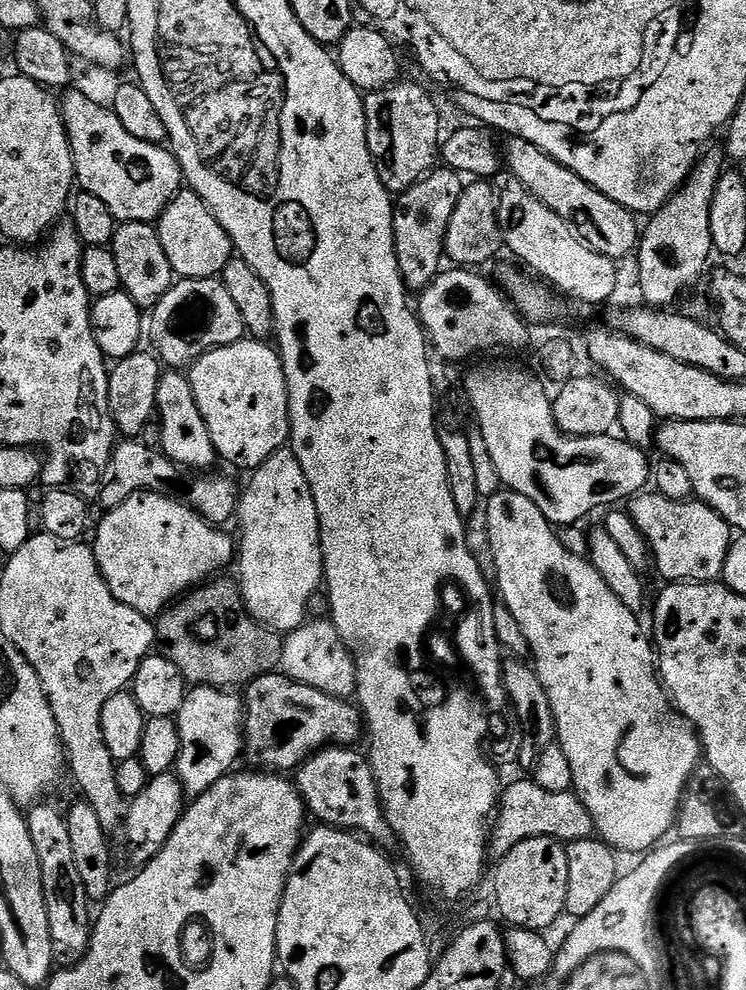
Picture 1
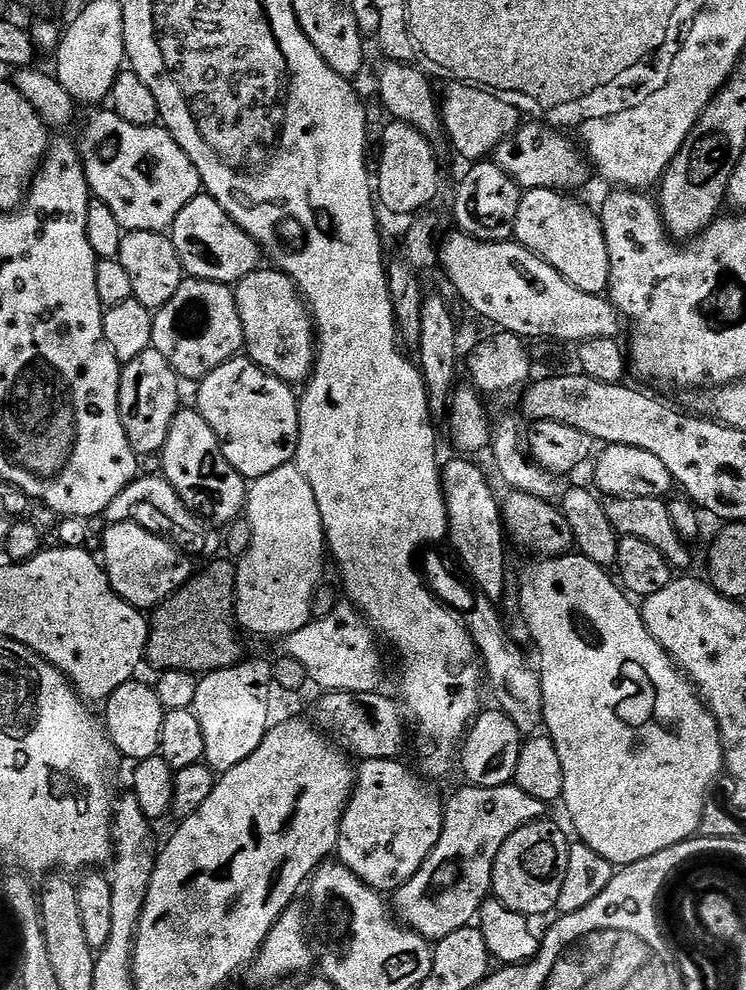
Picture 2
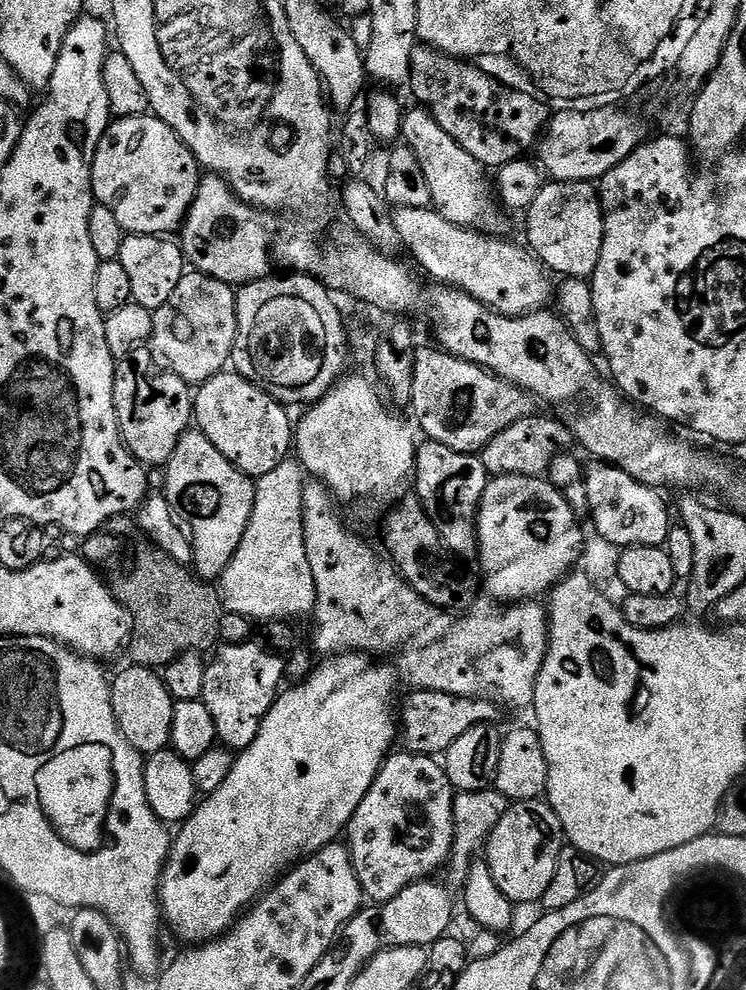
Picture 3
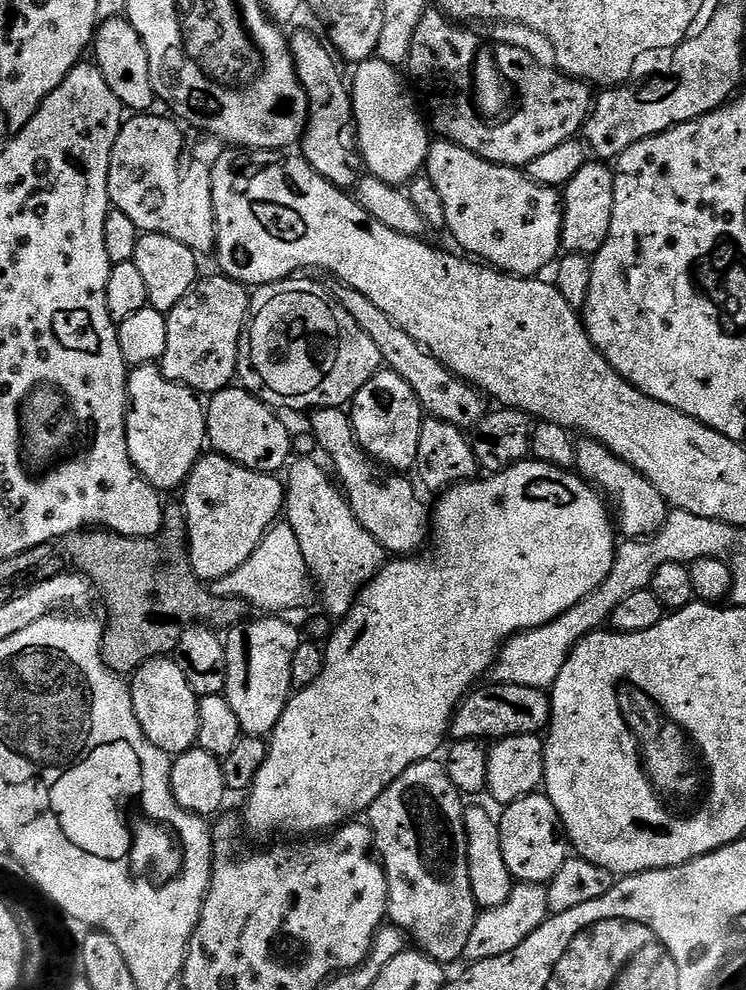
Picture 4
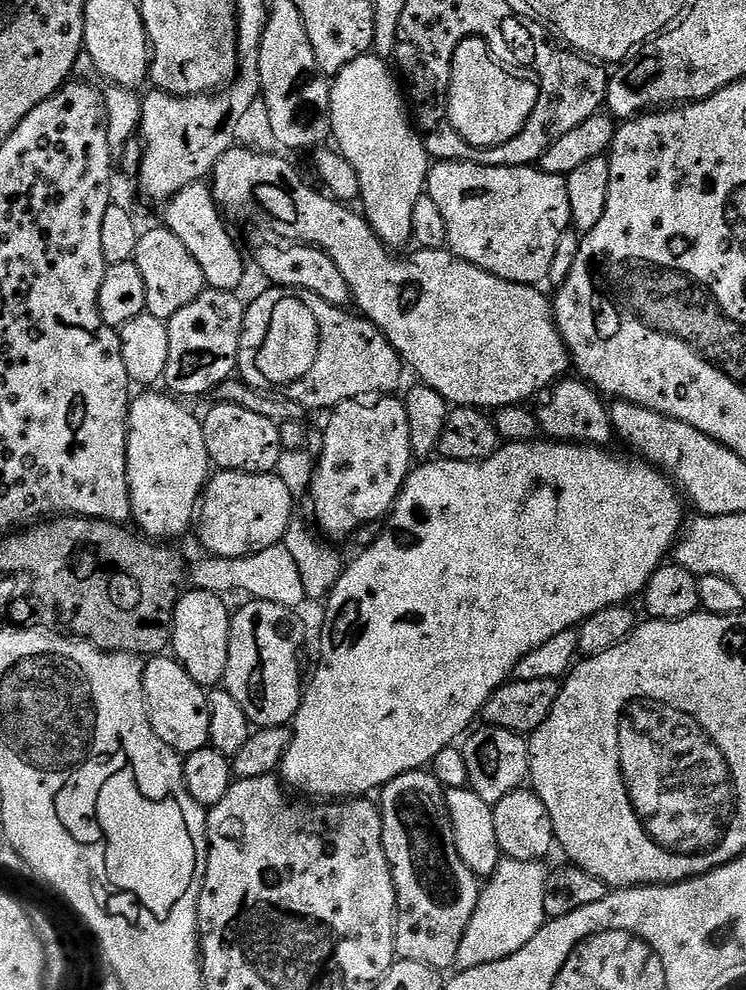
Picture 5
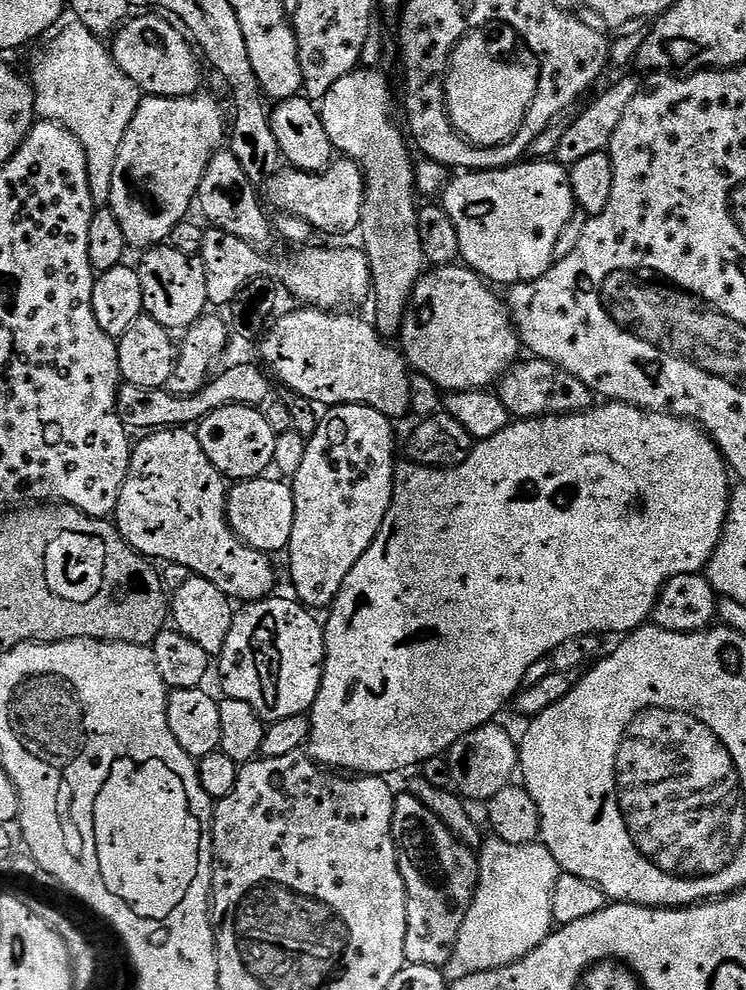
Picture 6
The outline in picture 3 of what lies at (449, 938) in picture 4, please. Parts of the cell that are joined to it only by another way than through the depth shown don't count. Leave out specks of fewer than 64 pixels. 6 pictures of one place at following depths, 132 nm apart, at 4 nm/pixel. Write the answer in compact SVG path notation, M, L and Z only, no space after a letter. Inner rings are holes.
M407 750L398 752L389 755L381 764L379 774L366 798L362 798L358 810L354 810L346 829L346 847L352 856L352 869L356 871L363 895L367 899L369 896L372 902L389 900L406 890L406 886L435 877L436 871L449 863L452 838L456 833L452 810L454 789L445 769L431 756L417 756Z

